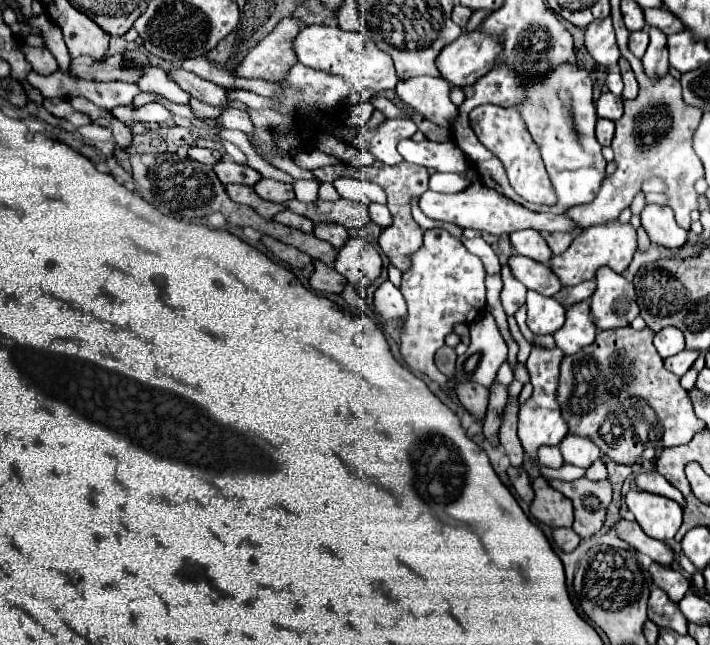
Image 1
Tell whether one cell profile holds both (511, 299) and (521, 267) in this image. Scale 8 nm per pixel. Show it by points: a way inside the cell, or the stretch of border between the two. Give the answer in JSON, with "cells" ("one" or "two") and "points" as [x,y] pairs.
{"cells":"two","points":[[507,264],[510,268],[511,276],[514,276],[514,279],[523,283],[526,289],[529,290]]}

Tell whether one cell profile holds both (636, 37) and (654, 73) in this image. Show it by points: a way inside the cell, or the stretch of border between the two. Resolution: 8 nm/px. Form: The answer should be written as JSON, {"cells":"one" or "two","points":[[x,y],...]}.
{"cells":"two","points":[[641,60],[642,57],[644,57],[644,55],[646,54],[646,49],[649,45],[649,33],[647,32],[647,30]]}

